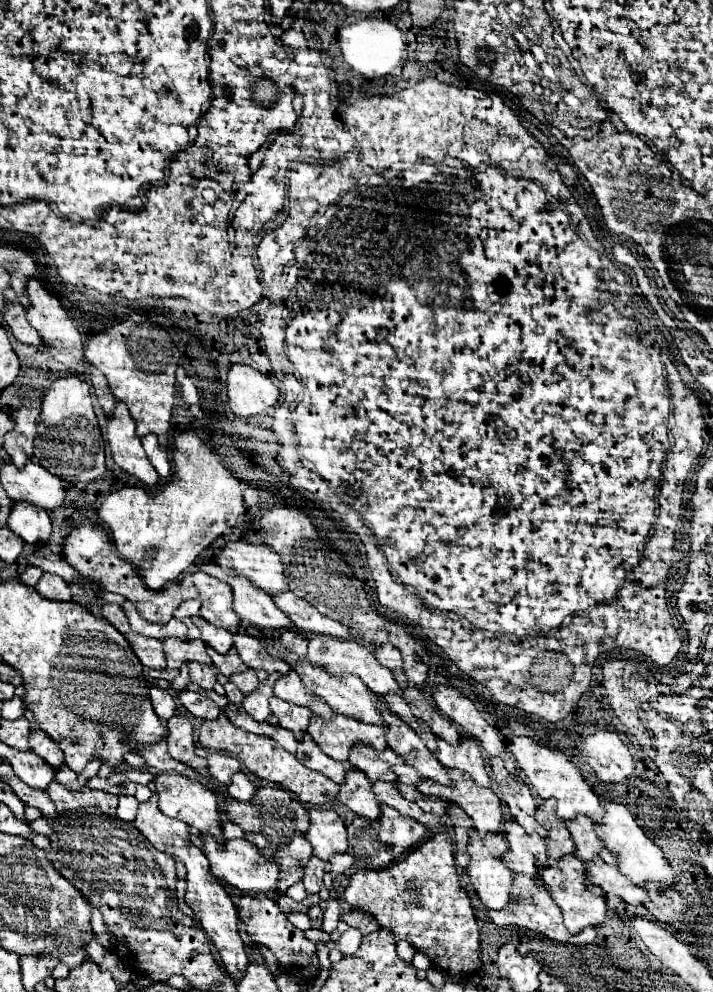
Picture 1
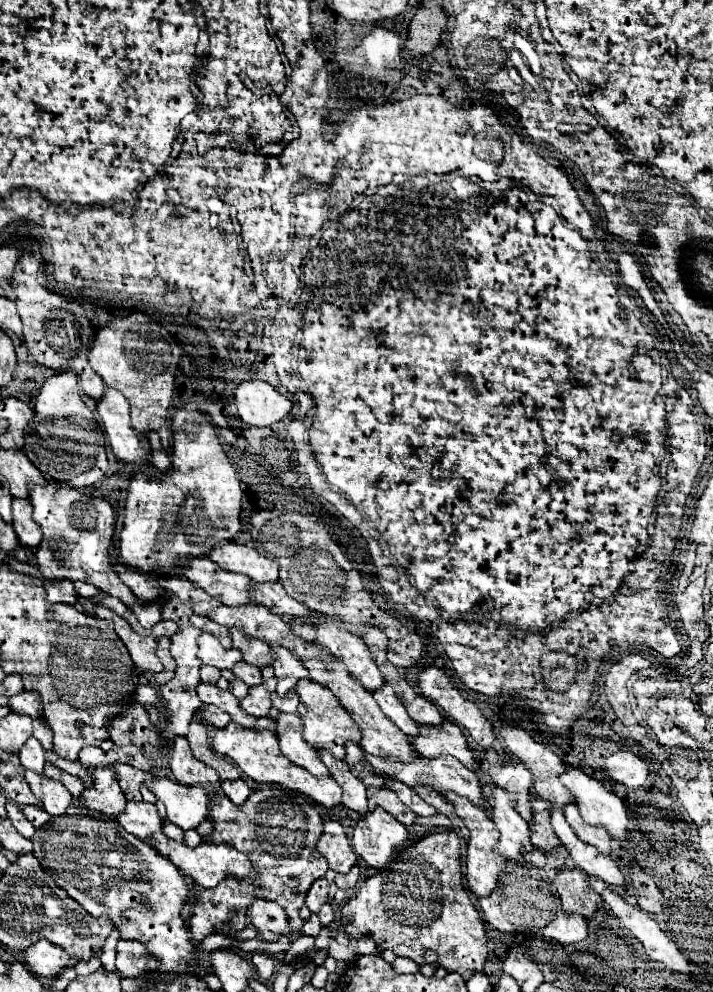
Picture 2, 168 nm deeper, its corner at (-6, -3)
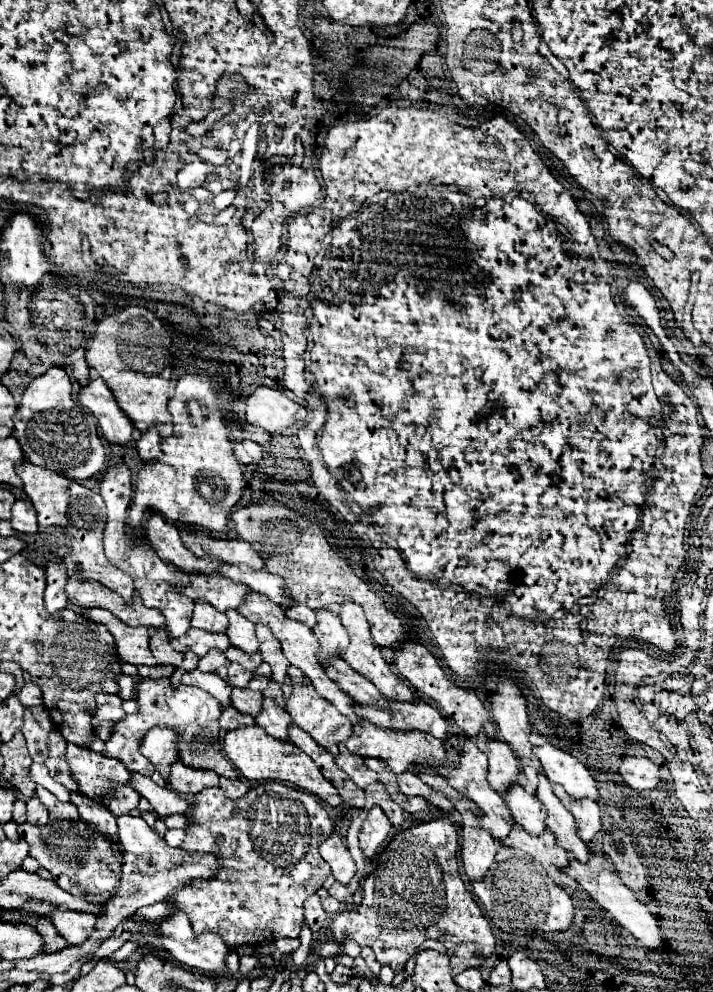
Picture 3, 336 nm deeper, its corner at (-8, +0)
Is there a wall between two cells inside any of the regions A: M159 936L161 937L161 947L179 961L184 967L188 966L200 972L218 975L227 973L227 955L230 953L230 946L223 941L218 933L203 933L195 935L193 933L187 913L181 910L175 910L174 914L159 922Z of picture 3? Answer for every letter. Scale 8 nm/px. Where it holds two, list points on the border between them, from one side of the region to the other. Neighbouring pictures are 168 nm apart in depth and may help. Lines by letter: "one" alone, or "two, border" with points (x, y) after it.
A: one

